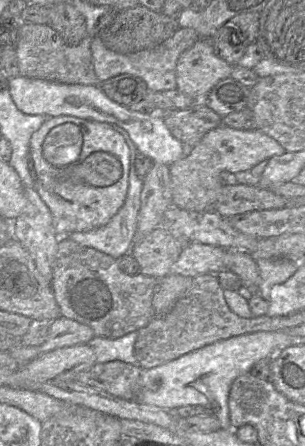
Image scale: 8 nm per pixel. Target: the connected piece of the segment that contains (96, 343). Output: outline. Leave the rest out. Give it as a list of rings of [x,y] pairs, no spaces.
[[[134,331],[114,339],[94,337],[87,344],[94,350],[96,363],[122,361],[129,364],[137,364],[134,354],[137,337],[138,331]]]

